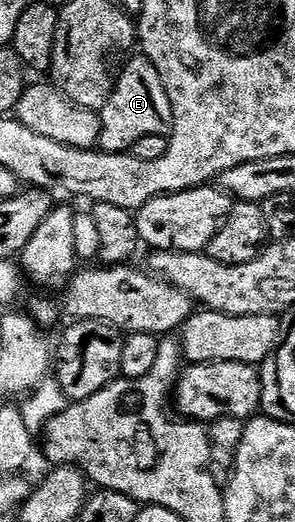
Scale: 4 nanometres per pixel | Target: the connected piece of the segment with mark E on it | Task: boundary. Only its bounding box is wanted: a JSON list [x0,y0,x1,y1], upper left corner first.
[99,55,174,154]

